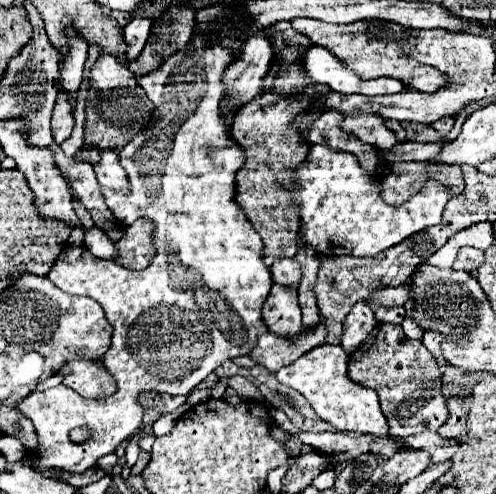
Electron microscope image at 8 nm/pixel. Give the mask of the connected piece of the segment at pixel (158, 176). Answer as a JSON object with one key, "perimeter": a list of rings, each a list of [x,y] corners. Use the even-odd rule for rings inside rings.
{"perimeter":[[[205,44],[203,48],[187,46],[167,58],[157,70],[137,78],[137,84],[155,104],[155,110],[147,130],[137,134],[119,152],[119,162],[129,178],[127,192],[111,188],[101,188],[101,192],[107,208],[119,224],[127,226],[127,222],[139,218],[147,218],[155,224],[155,258],[145,270],[135,272],[117,262],[95,258],[87,248],[65,246],[49,272],[49,280],[63,292],[95,298],[103,306],[105,316],[113,326],[113,342],[99,364],[115,378],[117,390],[105,398],[86,399],[59,384],[43,392],[33,392],[18,404],[17,410],[33,422],[37,432],[35,466],[39,470],[85,472],[95,466],[101,456],[115,452],[115,448],[141,426],[141,392],[155,390],[173,396],[187,396],[221,362],[245,356],[255,346],[257,336],[267,332],[267,326],[261,320],[261,306],[269,296],[273,280],[263,264],[261,238],[235,202],[235,174],[245,164],[245,152],[231,138],[229,124],[221,112],[221,100],[226,90],[222,84],[223,72],[237,58],[239,52],[219,44]],[[77,426],[91,428],[89,442],[69,442],[69,432]]]}

